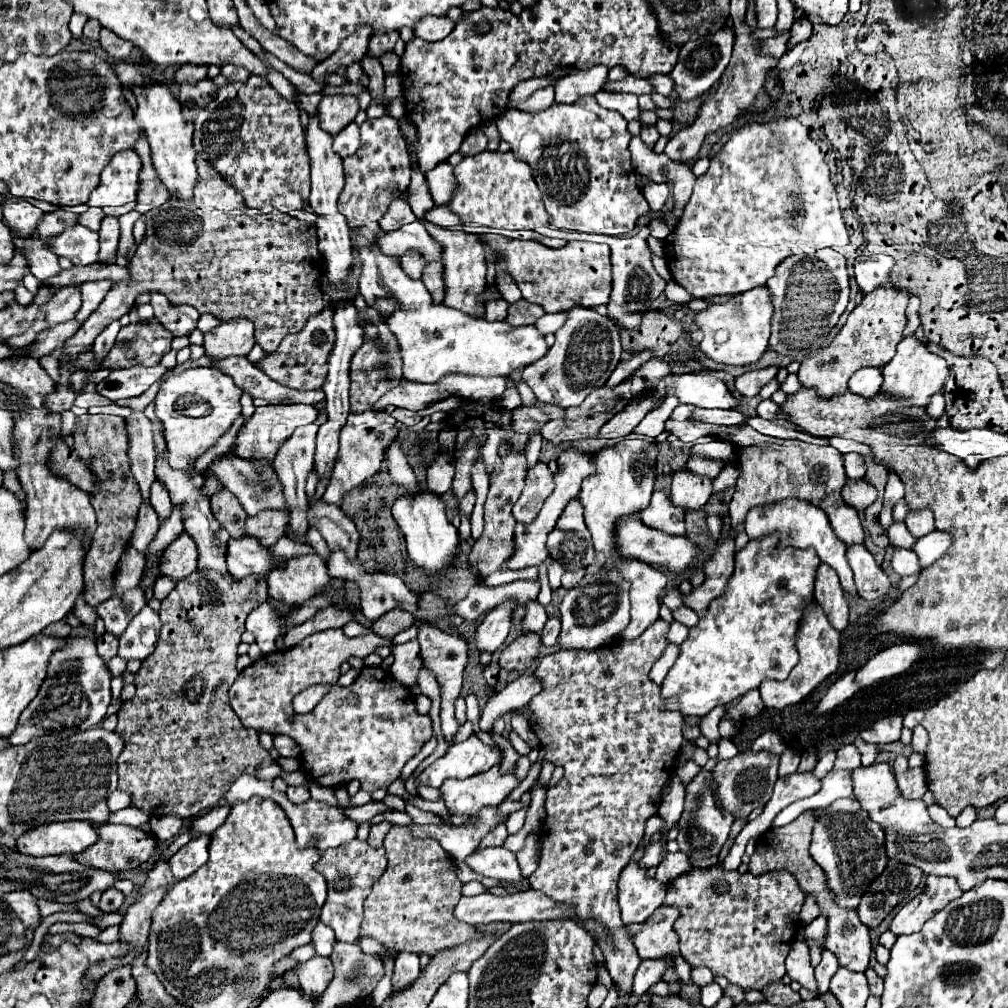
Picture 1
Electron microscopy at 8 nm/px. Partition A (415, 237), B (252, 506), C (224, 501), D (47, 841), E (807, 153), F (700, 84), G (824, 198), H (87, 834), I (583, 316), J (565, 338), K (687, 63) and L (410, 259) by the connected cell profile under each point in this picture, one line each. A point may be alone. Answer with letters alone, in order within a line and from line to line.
A
B
C
D H
E G
F K
I J
L

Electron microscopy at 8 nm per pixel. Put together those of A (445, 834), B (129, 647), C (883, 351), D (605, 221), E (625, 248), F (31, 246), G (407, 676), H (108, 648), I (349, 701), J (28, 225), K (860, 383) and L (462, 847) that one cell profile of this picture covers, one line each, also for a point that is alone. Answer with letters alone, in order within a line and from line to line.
A L
B
C
D
E
F
G
H
I
J
K

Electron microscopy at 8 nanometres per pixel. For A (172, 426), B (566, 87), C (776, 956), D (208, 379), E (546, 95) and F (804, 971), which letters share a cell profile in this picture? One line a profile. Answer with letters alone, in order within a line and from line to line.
A D
B
C
E
F

